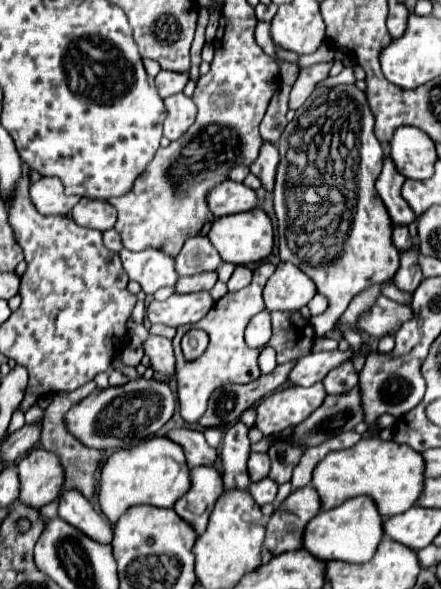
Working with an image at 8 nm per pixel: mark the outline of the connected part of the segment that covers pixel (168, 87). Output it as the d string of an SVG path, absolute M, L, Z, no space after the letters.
M161 70L161 72L155 76L157 90L159 90L159 94L161 94L163 98L183 92L187 80L189 80L189 74L187 74L187 72L169 72L169 70Z

